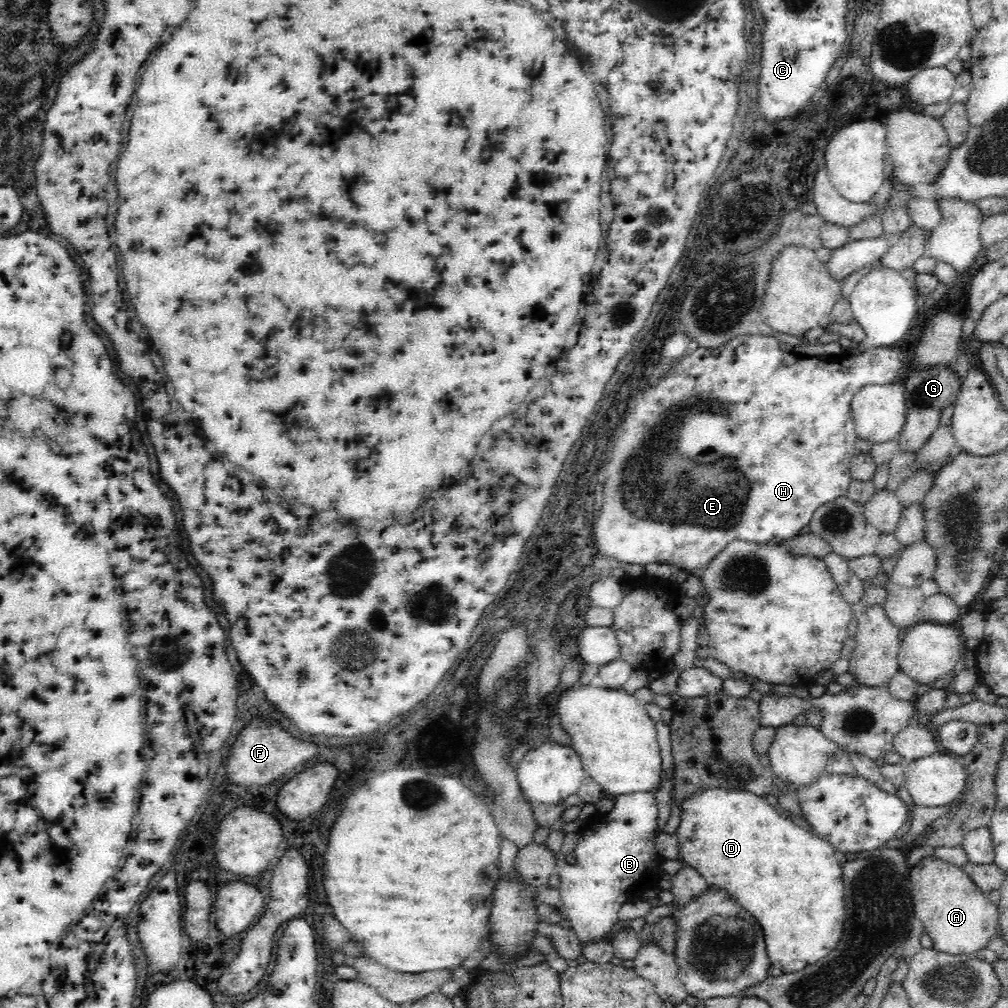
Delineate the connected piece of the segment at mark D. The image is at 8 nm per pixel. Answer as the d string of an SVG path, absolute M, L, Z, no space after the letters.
M702 788L702 792L688 796L680 804L681 821L675 833L679 840L679 856L688 865L694 867L698 874L704 877L708 887L726 888L726 893L730 893L734 899L738 899L738 903L747 912L750 912L751 916L754 916L754 919L764 930L768 958L772 961L774 967L781 969L783 973L797 972L832 953L842 939L845 920L845 888L842 878L843 860L830 843L810 830L805 830L803 827L792 823L792 819L789 816L784 816L776 806L770 805L765 798L766 795L757 796L751 792L734 792L725 788Z

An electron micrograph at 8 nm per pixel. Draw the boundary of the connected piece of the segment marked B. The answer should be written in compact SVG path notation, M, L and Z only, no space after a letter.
M653 791L632 792L613 798L614 806L610 812L598 813L595 819L587 822L580 831L580 840L572 850L573 859L556 853L554 873L560 876L559 892L566 909L565 918L570 922L581 945L598 940L609 940L614 925L619 920L618 911L628 902L628 895L637 892L645 897L658 890L658 878L662 874L655 839L658 834L659 810Z

